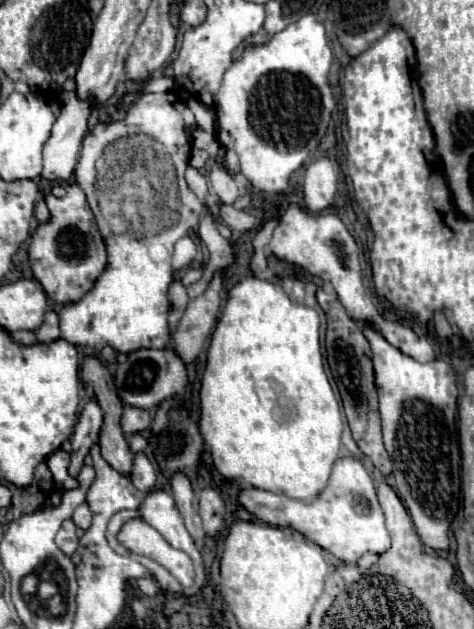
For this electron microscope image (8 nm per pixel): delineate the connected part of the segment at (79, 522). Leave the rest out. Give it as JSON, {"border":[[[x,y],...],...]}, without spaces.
{"border":[[[82,503],[82,505],[74,511],[72,521],[76,523],[76,527],[80,527],[80,529],[84,529],[84,531],[90,527],[90,523],[92,523],[92,513],[90,513],[90,509],[86,507],[86,503]]]}

